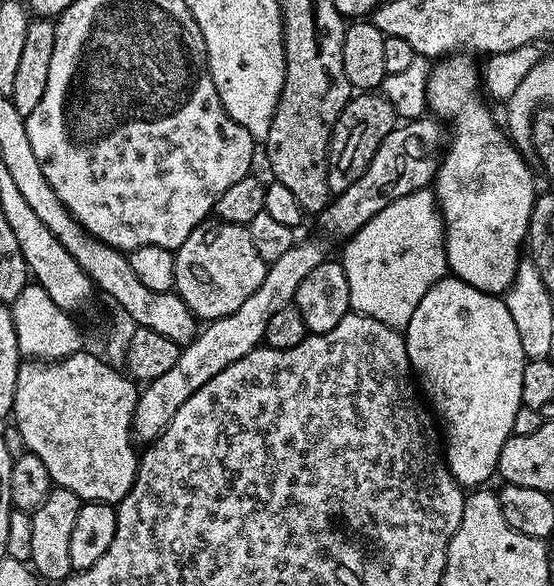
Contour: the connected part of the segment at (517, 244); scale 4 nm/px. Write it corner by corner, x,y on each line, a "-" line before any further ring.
456,52
436,61
427,78
427,106
430,113
444,123
451,122
449,141
435,174
433,189
437,209
443,215
448,271
481,292
503,296
513,286
521,263
519,253
522,255
525,250
529,216
533,212
537,187
526,160
519,155
522,154
520,147
508,138
499,122
499,126
495,123
490,108
483,103
481,70
478,65
475,67
474,60
470,53

